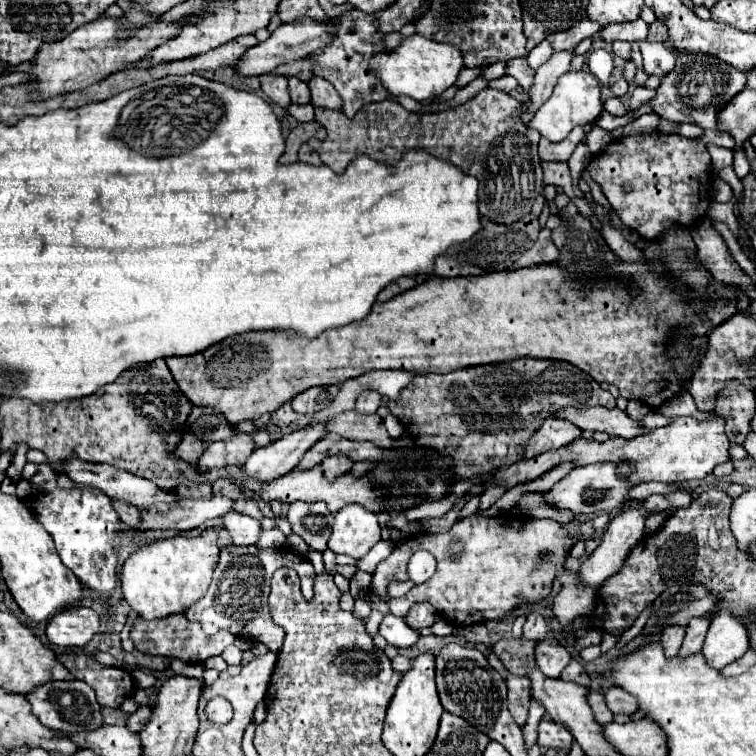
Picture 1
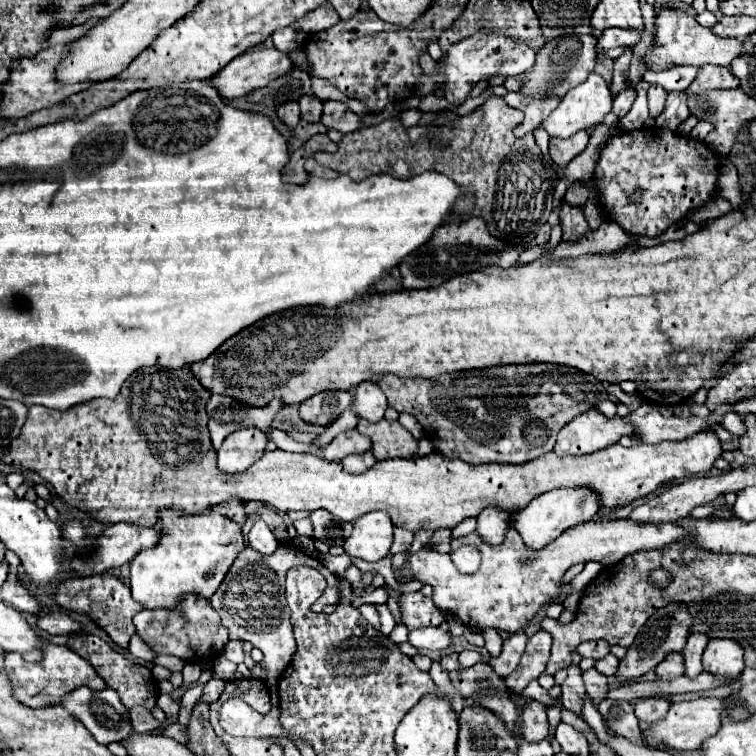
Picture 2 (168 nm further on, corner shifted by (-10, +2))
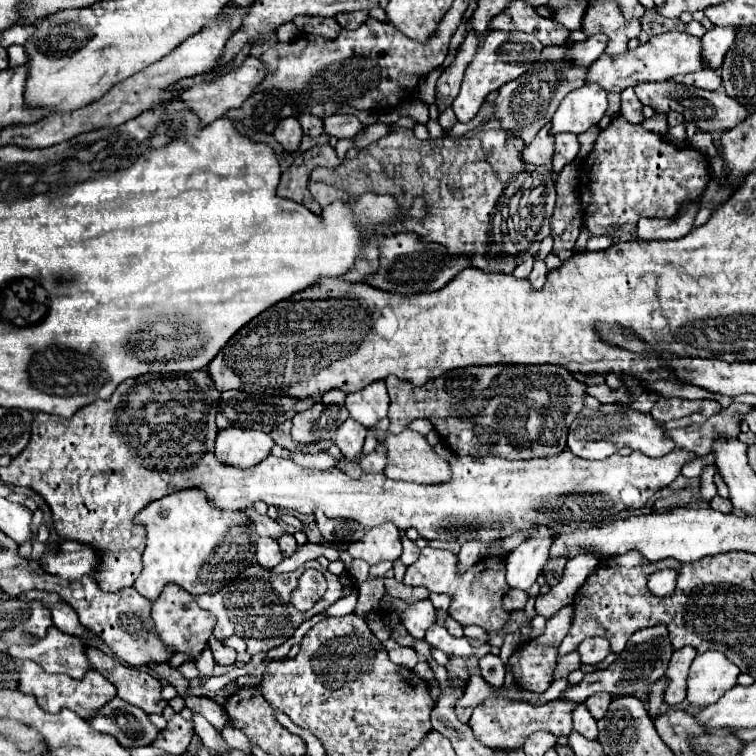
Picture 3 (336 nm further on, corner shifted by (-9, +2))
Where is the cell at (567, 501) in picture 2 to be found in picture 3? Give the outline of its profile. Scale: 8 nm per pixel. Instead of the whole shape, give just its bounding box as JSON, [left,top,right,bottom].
[505,525,555,591]

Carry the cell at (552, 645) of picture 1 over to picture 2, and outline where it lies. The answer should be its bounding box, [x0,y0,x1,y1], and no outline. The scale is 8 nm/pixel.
[562,665,586,717]

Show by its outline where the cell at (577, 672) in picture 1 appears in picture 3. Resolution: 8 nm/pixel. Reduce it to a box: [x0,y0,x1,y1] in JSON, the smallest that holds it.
[585,693,611,719]

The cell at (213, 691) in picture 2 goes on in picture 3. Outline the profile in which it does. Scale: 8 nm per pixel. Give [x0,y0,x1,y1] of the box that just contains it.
[193,713,227,751]

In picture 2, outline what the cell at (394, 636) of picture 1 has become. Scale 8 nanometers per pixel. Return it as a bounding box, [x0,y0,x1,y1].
[410,627,452,651]

